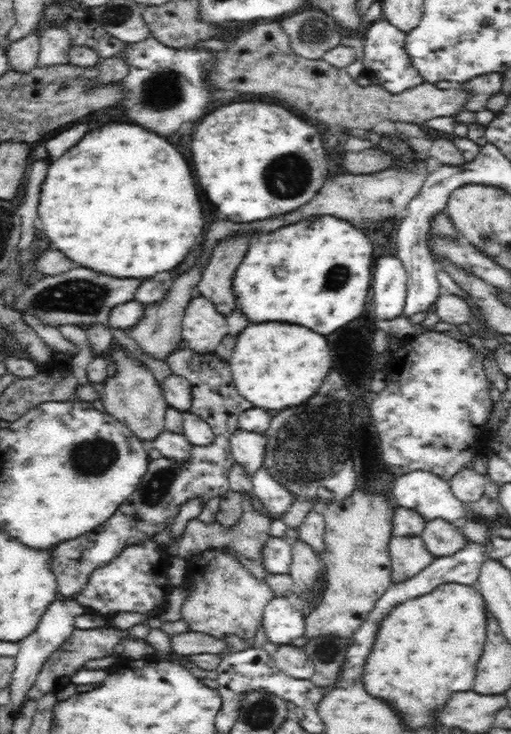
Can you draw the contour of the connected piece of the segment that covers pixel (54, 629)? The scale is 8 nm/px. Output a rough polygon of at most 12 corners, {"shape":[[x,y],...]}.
{"shape":[[55,601],[34,633],[19,642],[9,706],[23,708],[42,665],[89,611]]}

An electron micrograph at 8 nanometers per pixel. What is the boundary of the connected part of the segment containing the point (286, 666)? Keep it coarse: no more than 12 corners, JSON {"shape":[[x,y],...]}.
{"shape":[[279,646],[271,657],[280,671],[308,680],[314,663],[303,648]]}

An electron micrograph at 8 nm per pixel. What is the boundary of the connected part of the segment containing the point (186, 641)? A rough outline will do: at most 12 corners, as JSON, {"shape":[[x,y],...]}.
{"shape":[[186,632],[172,639],[173,653],[191,658],[220,655],[227,643],[208,634]]}

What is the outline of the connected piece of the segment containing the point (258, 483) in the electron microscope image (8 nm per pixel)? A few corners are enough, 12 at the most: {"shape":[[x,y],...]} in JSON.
{"shape":[[263,466],[253,492],[272,519],[282,519],[296,501]]}

